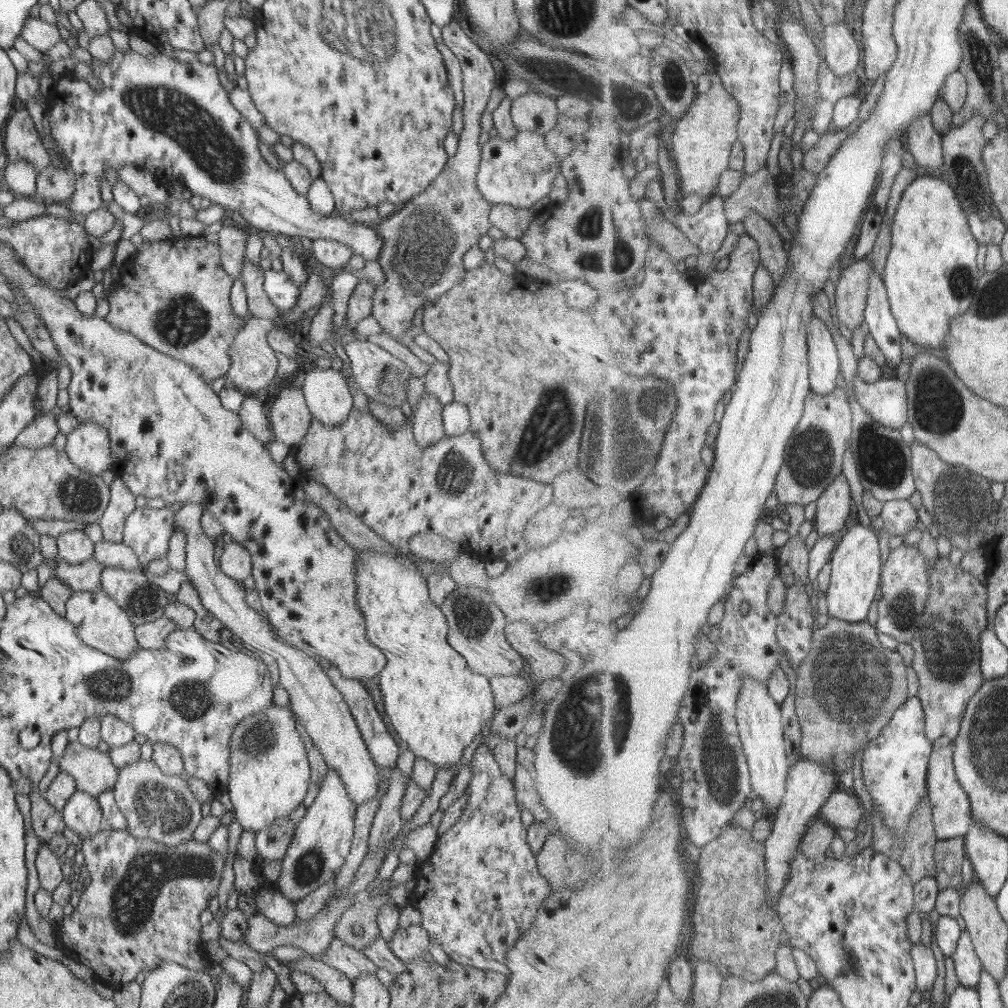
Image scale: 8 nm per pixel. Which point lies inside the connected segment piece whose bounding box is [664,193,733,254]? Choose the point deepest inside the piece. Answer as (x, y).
(710, 228)

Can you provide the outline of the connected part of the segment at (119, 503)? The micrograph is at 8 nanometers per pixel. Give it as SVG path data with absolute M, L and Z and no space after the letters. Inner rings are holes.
M115 476L114 482L109 486L109 494L110 500L99 524L104 541L120 544L126 520L135 510L136 499L118 476Z

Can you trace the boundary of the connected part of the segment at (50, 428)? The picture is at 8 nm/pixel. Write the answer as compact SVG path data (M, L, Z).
M52 411L36 415L36 419L16 437L14 447L40 449L51 446L59 433L56 418Z

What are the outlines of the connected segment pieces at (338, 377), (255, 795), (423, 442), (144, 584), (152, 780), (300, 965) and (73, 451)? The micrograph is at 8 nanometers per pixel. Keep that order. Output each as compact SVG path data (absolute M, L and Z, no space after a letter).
M315 368L310 371L308 382L312 390L306 386L302 386L302 390L312 417L323 425L336 426L344 422L353 409L350 390L336 390L338 386L347 384L344 374L334 368Z
M274 704L263 714L246 717L231 733L227 792L234 806L235 818L245 830L257 831L276 819L289 816L308 794L312 772L296 720L290 706Z
M426 390L416 402L411 422L416 445L420 449L429 448L446 436L443 431L443 405Z
M105 567L100 577L101 590L116 600L135 625L153 623L163 616L169 594L147 580L144 568Z
M141 758L121 762L119 775L113 787L115 801L126 819L128 832L135 837L157 841L163 845L180 845L193 839L193 832L203 820L200 801L194 797L189 784L177 774L166 774L153 761Z
M302 958L296 962L288 962L291 970L307 973L314 979L323 982L326 992L334 998L335 1001L344 1006L353 1005L353 985L352 980L348 979L342 972L336 968L331 968L324 962L316 961L312 958Z
M80 422L67 435L65 452L80 471L101 476L106 471L114 470L108 430L96 422Z

